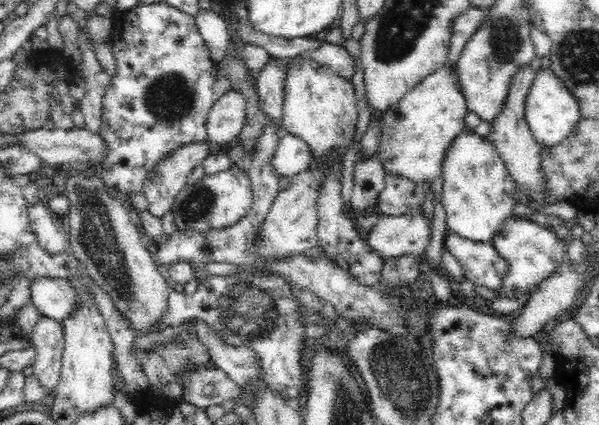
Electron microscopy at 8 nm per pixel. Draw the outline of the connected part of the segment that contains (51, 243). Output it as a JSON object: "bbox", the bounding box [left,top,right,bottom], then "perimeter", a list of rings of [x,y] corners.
{"bbox":[29,203,68,255],"perimeter":[[[37,203],[29,210],[29,225],[36,235],[38,244],[49,255],[61,255],[68,245],[68,233],[65,221],[42,203]]]}

